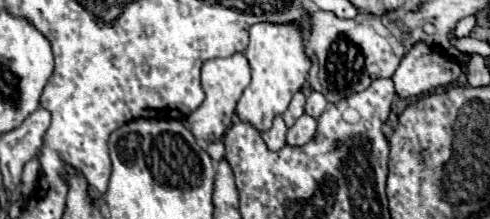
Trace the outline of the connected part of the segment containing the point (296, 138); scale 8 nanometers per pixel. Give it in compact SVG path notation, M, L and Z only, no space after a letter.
M304 114L288 130L288 144L290 146L304 146L304 144L308 144L308 140L312 140L312 136L316 136L316 120Z

